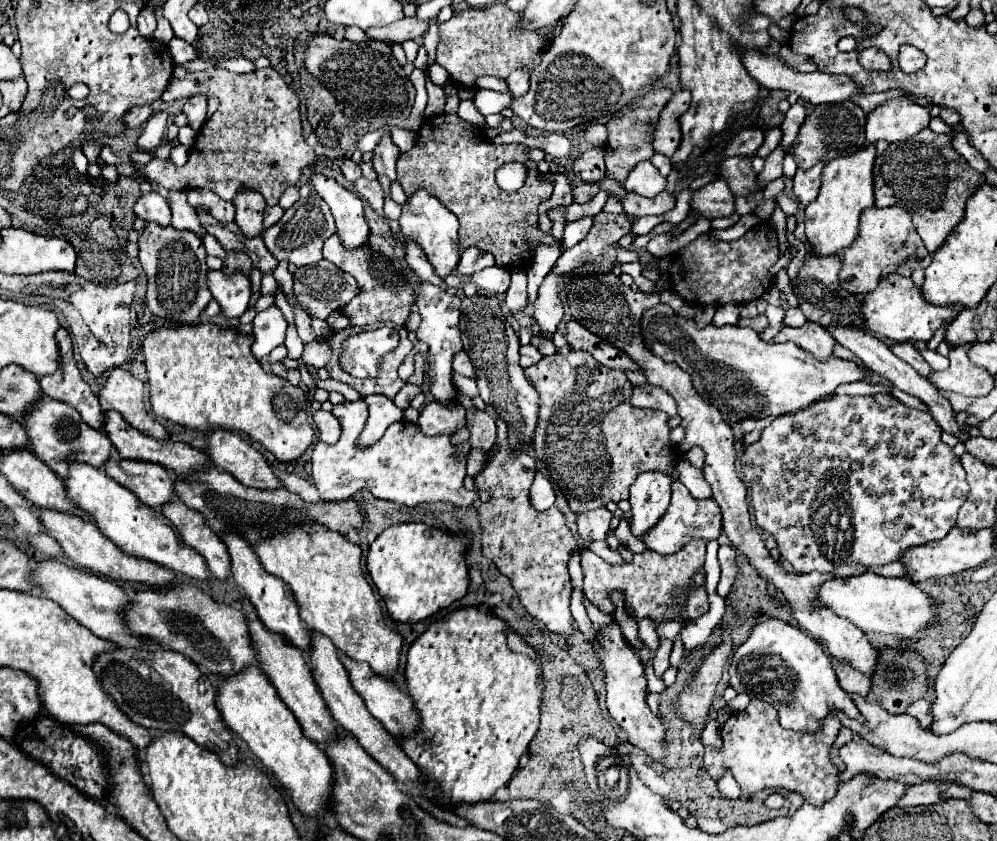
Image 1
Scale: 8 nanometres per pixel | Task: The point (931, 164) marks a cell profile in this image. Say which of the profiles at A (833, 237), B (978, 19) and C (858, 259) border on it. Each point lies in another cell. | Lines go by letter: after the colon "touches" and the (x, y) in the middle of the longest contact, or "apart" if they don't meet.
A: touches (873, 180)
B: apart
C: touches (911, 221)

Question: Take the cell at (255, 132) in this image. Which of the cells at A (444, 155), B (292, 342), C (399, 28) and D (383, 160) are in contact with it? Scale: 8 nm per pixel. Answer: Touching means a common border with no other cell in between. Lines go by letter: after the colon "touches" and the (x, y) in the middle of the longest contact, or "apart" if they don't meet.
A: apart
B: apart
C: apart
D: apart

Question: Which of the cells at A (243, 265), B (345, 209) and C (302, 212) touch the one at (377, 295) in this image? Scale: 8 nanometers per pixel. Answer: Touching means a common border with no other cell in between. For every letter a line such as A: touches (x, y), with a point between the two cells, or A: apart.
A: apart
B: touches (346, 247)
C: touches (324, 243)

